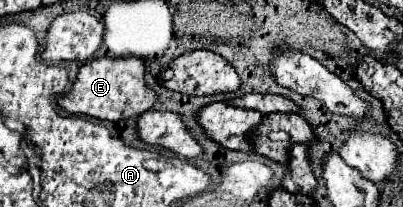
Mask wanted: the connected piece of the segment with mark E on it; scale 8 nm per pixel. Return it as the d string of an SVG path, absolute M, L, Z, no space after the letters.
M95 58L83 64L77 72L73 88L57 100L57 104L69 114L85 114L97 120L119 122L131 116L139 116L145 110L151 110L157 98L151 96L145 80L143 60L133 58Z

